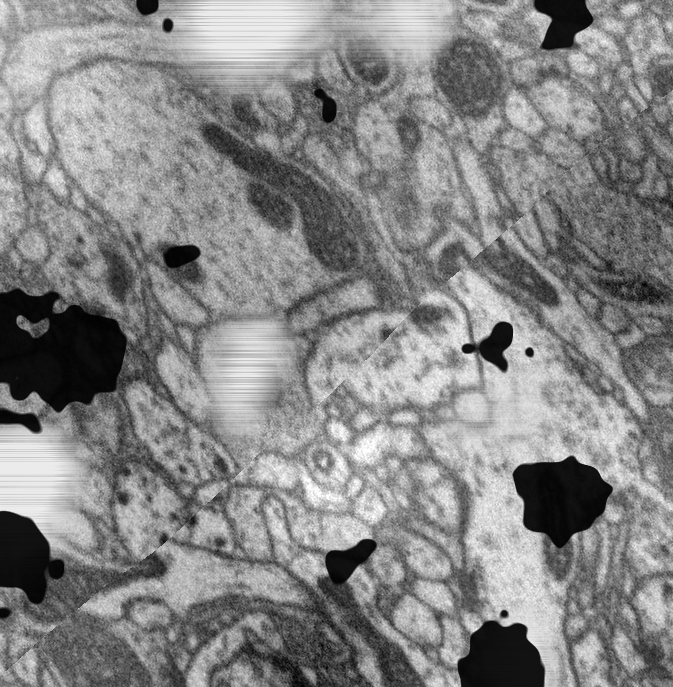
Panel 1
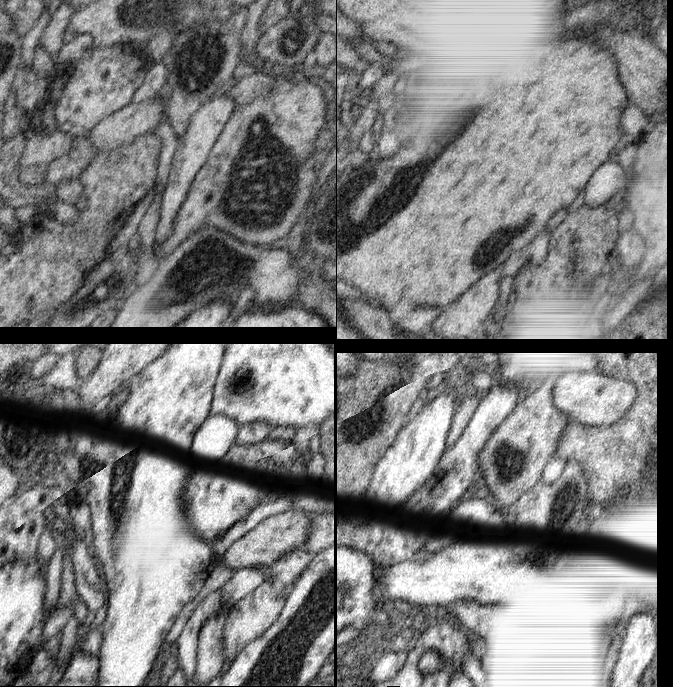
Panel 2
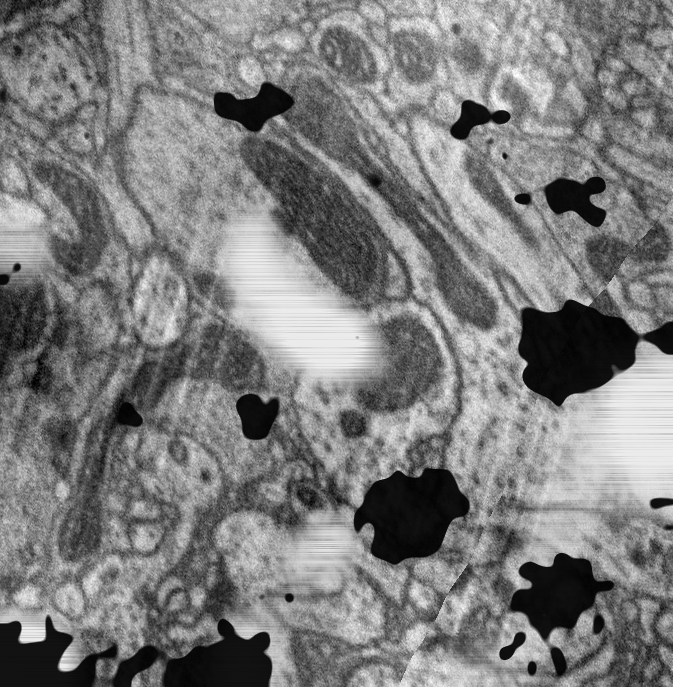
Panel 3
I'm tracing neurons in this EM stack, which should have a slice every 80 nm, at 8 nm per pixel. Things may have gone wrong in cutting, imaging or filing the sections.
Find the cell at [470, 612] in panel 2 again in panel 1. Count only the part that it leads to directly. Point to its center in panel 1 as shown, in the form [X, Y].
[153, 616]

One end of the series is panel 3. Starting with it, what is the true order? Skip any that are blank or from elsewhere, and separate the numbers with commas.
3, 1, 2

